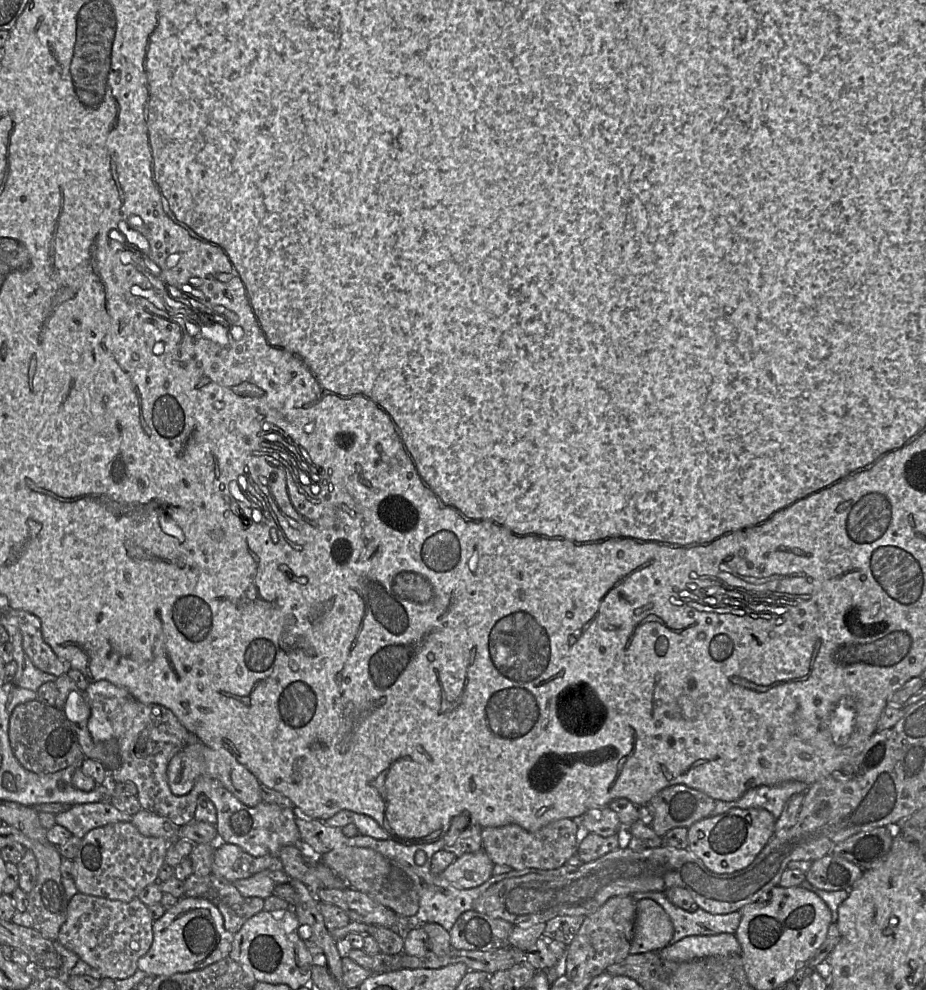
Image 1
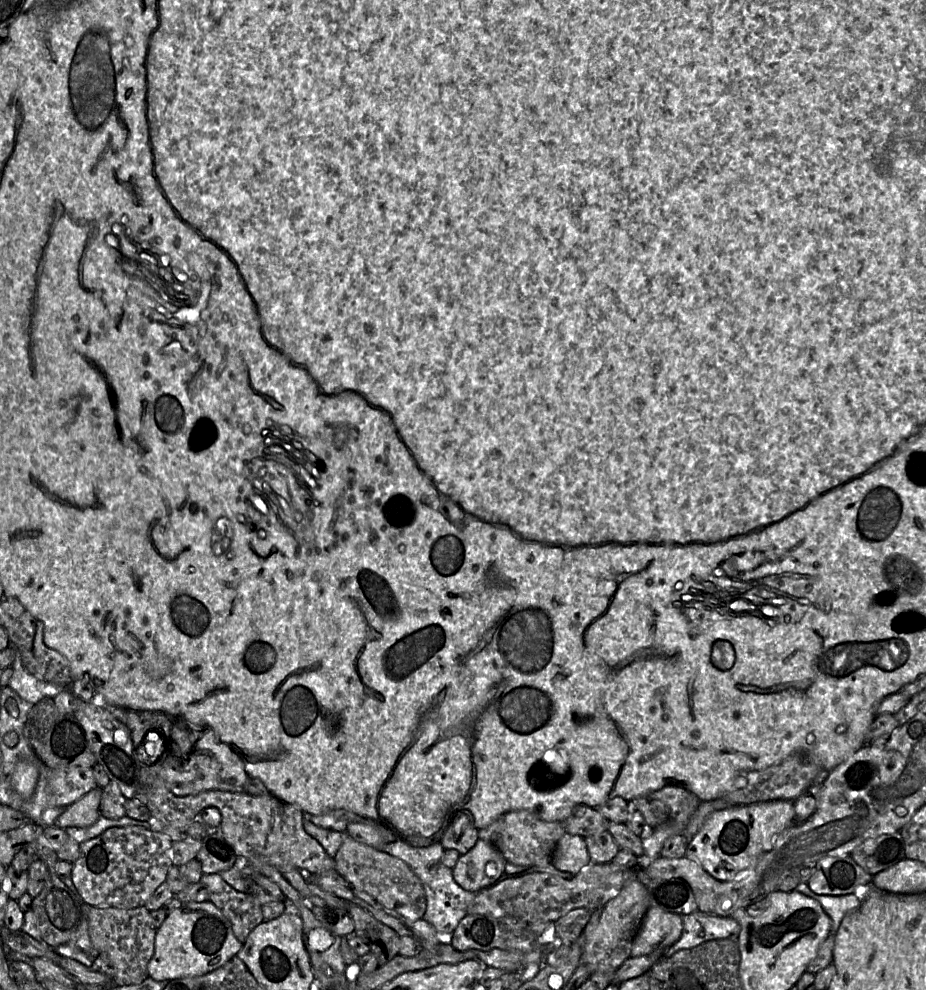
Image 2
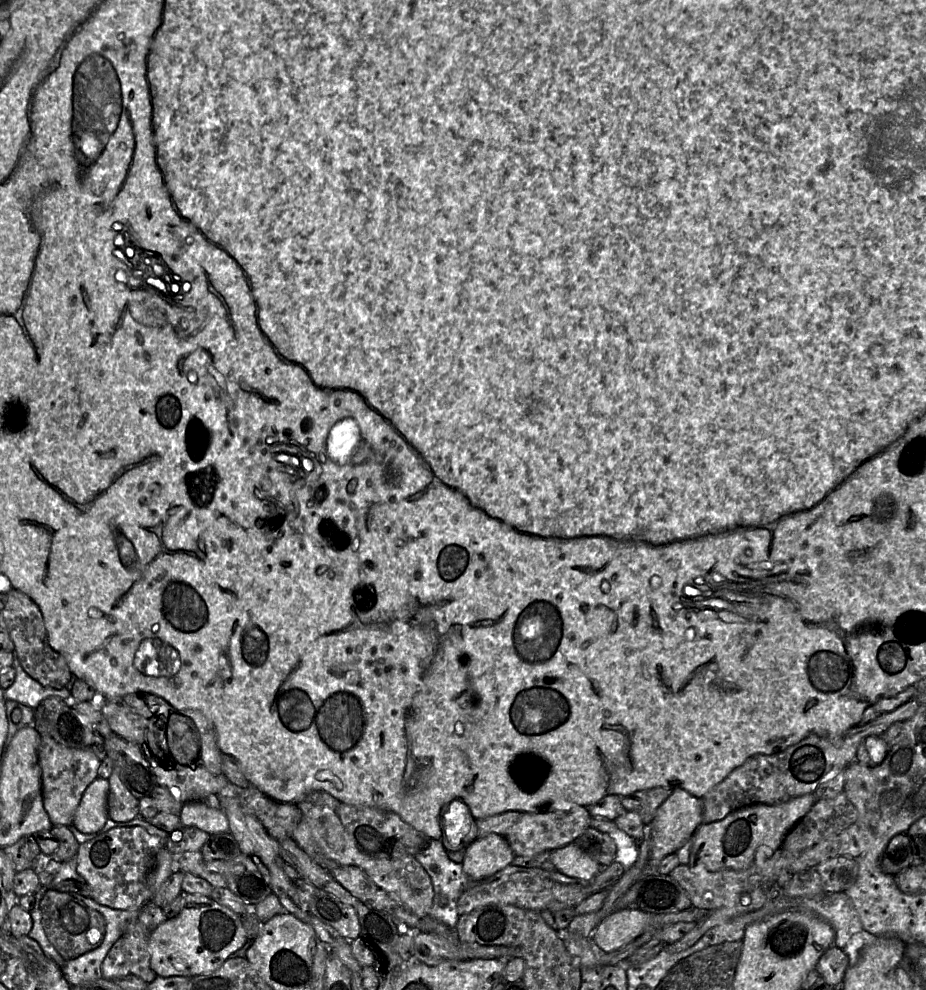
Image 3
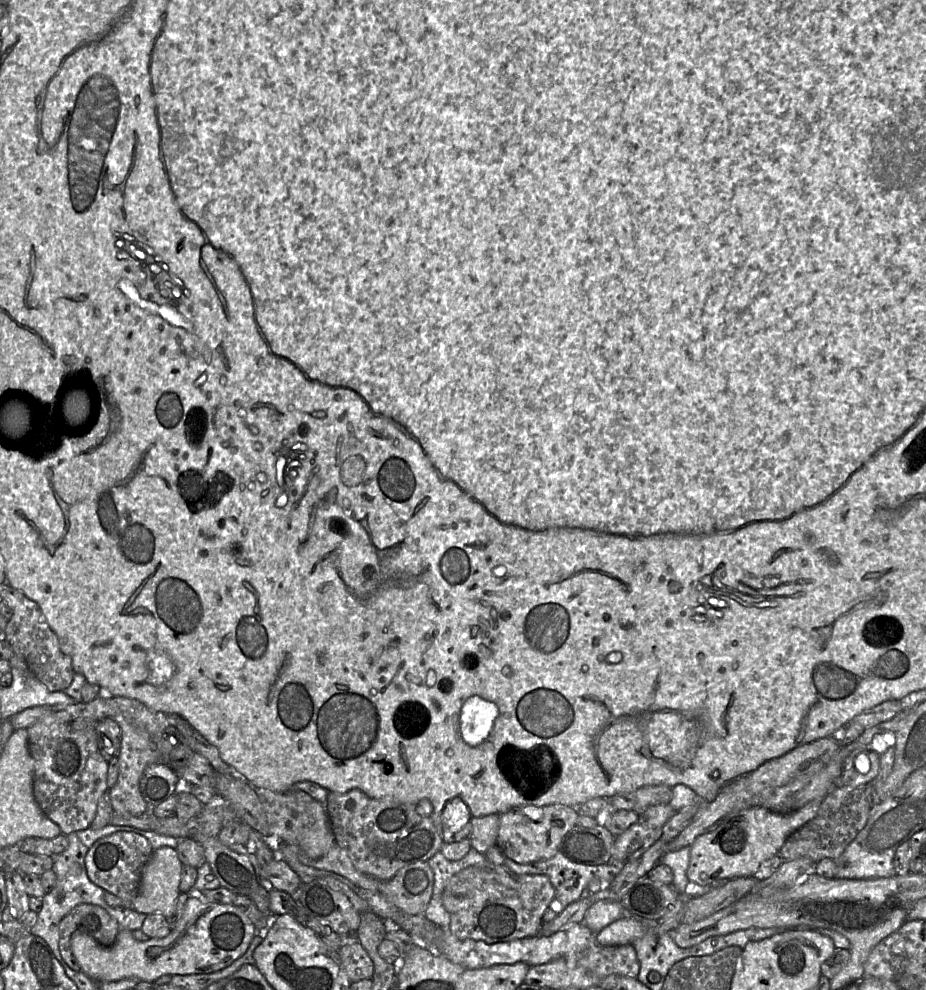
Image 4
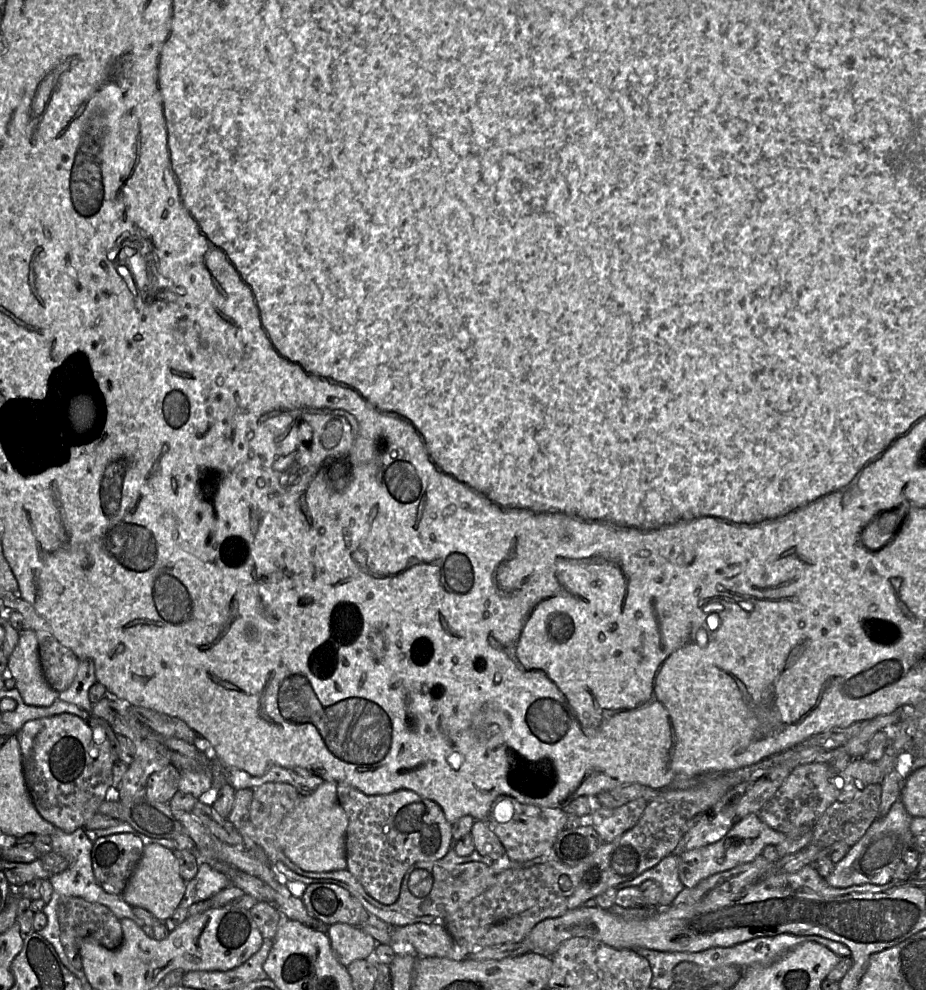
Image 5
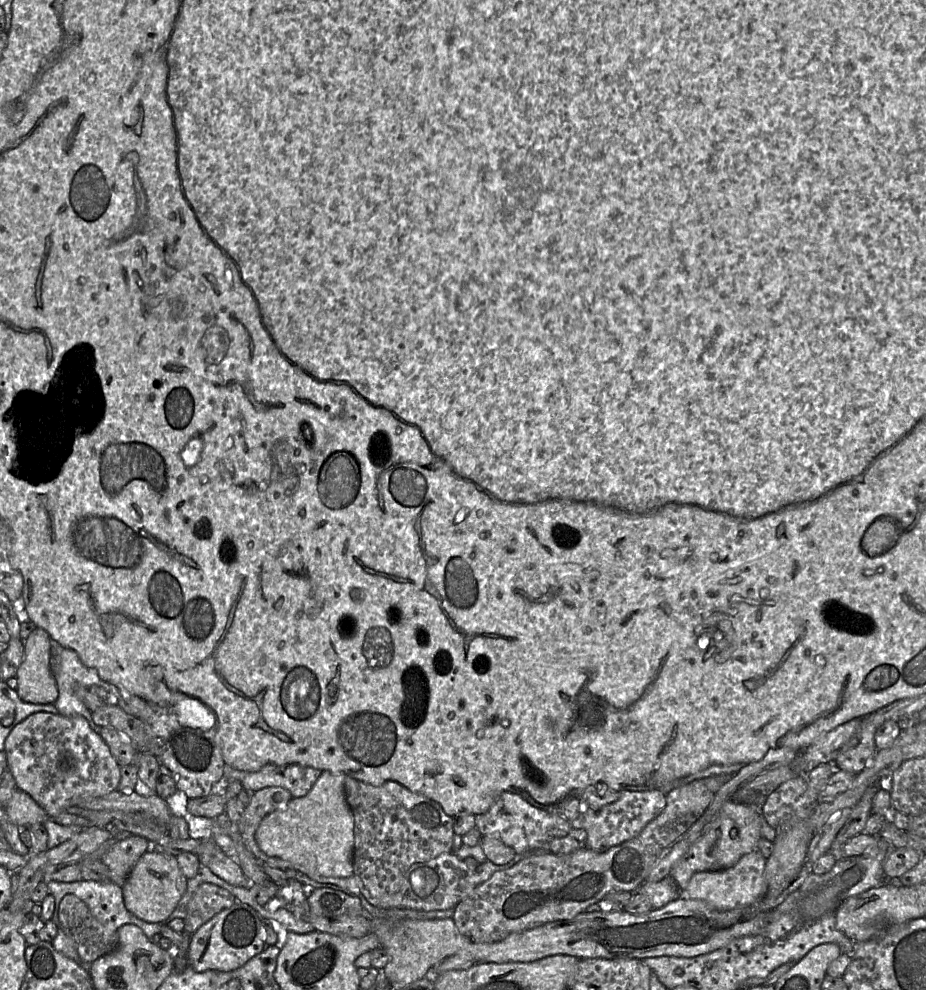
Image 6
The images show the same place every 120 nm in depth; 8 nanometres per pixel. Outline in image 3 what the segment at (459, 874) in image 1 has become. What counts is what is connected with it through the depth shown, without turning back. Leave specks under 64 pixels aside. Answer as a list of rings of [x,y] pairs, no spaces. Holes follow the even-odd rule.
[[[493,833],[475,839],[466,847],[462,867],[471,879],[481,881],[510,865],[514,857],[505,837]]]

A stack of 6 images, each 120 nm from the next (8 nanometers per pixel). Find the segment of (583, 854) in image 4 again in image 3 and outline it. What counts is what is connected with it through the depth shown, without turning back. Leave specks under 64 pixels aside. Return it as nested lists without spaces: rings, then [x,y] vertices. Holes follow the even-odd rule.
[[[588,827],[573,843],[602,867],[614,861],[617,845],[608,833]]]

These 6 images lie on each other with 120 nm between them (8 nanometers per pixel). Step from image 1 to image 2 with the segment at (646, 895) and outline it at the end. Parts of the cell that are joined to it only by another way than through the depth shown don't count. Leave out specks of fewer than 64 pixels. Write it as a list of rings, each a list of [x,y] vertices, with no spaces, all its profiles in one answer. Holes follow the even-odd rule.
[[[700,911],[682,915],[683,931],[680,939],[664,950],[669,956],[681,949],[696,947],[704,942],[719,939],[736,940],[740,932],[739,923],[732,917],[718,917]]]

